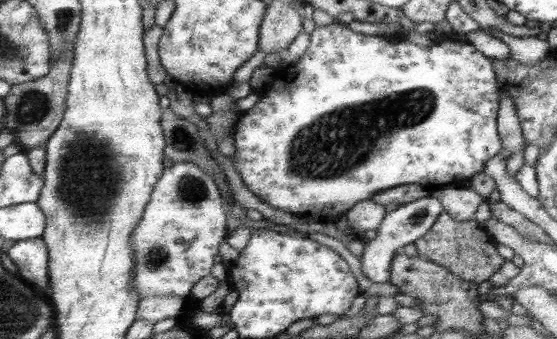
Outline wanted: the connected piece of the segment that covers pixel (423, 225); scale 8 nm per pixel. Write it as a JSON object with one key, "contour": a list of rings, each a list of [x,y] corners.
{"contour":[[[433,194],[429,198],[419,199],[413,203],[399,205],[395,210],[387,212],[387,217],[376,232],[374,239],[365,244],[365,253],[359,258],[361,271],[374,283],[387,283],[391,281],[391,264],[404,245],[414,244],[417,239],[427,236],[443,214],[443,203]]]}

